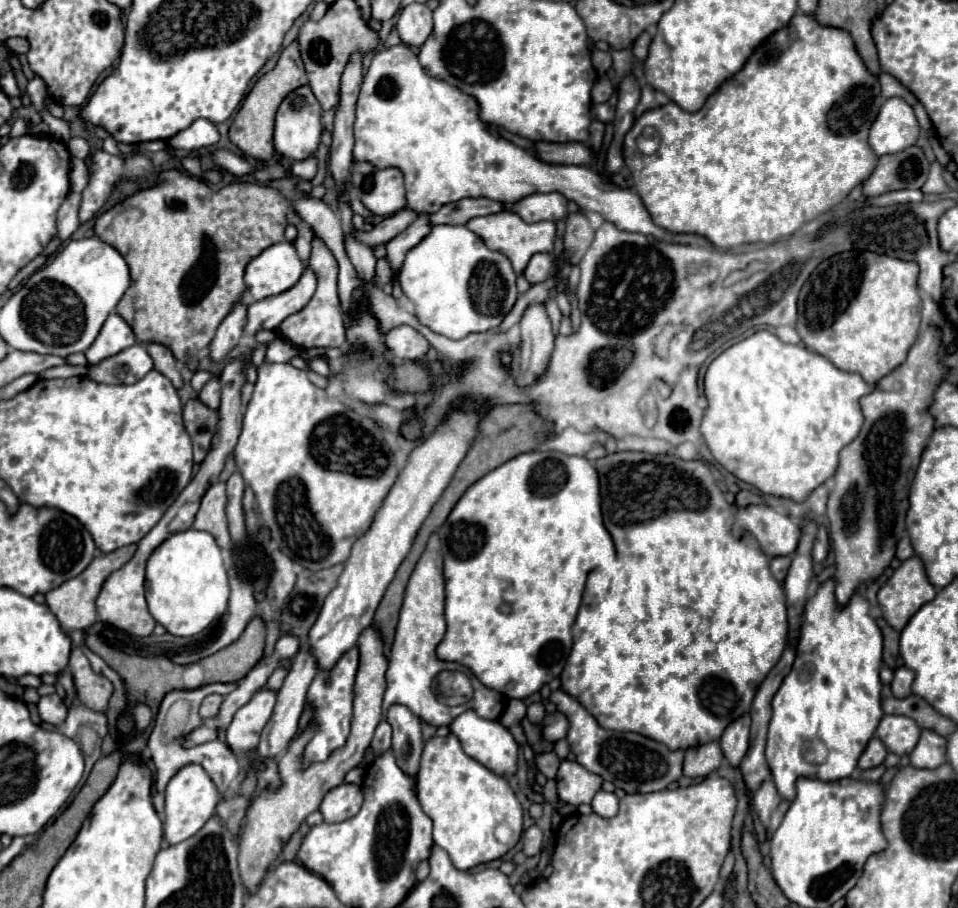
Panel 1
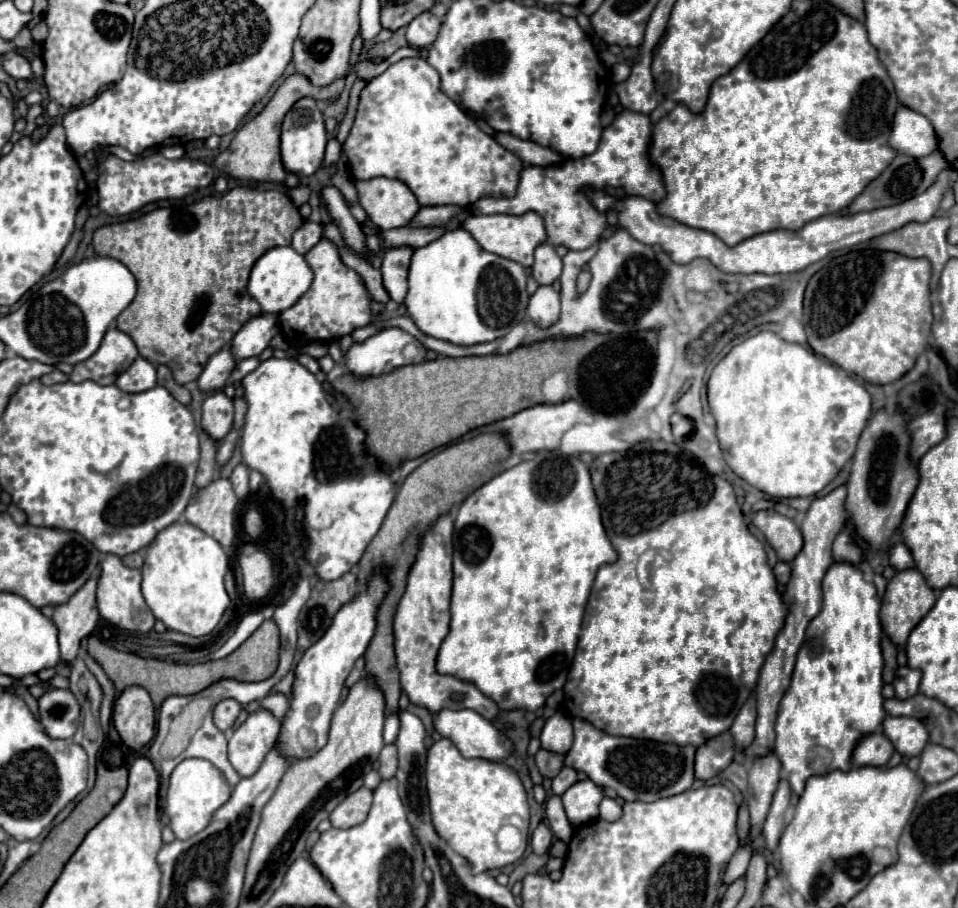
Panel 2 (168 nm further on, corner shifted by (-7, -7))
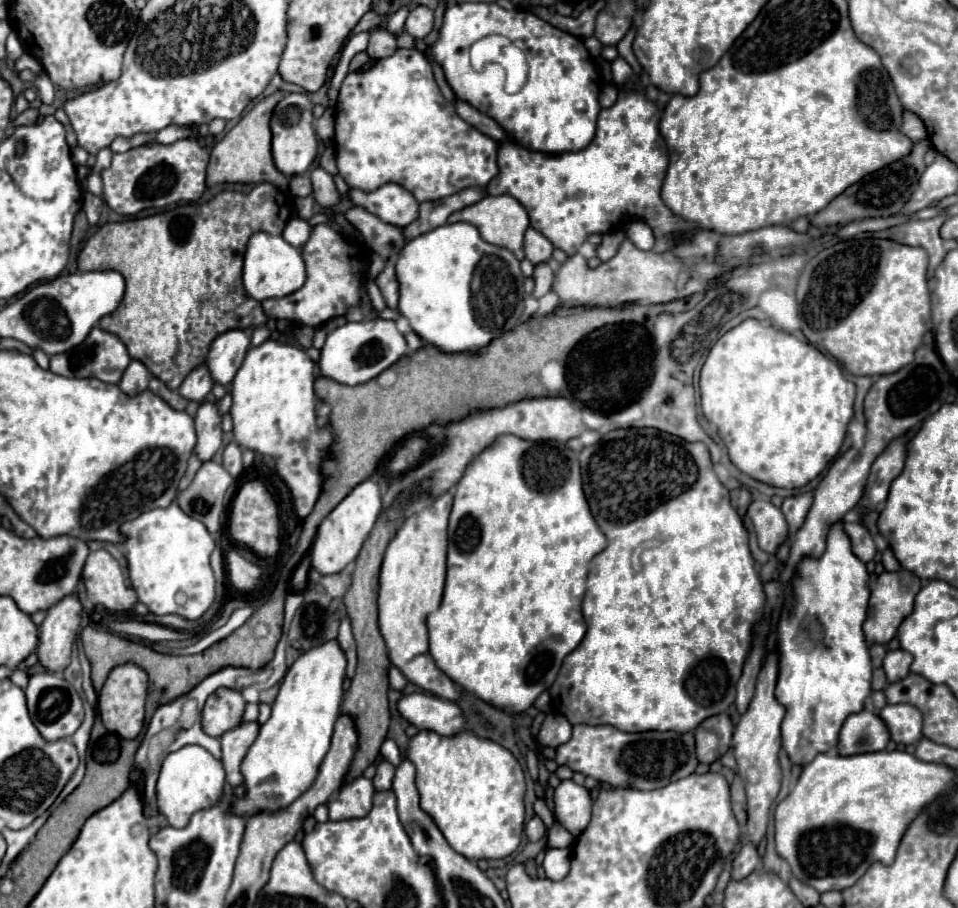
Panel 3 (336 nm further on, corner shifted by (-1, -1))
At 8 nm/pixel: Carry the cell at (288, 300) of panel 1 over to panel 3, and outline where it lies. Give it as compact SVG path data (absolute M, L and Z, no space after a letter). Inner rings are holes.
M234 329L218 335L212 341L206 357L206 367L210 371L212 381L228 385L234 379L236 371L240 369L248 347L250 347L250 337L246 331Z

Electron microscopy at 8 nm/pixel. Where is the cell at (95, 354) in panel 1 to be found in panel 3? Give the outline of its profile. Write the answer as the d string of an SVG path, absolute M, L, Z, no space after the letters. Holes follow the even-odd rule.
M94 327L90 331L90 335L78 347L50 357L50 371L56 375L78 377L78 379L94 377L94 379L100 379L104 383L114 383L114 385L122 379L122 373L126 371L128 365L130 365L130 355L128 355L124 343L100 327Z

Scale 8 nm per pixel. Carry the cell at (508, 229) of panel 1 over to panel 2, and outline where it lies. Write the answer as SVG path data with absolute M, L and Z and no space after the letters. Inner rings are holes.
M532 211L528 215L470 215L464 221L464 229L478 241L482 249L512 259L522 267L530 267L534 263L534 249L546 243L544 221Z

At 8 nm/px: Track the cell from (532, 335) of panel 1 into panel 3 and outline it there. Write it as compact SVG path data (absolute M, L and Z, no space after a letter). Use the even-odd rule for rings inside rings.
M538 263L538 265L534 265L534 275L532 277L536 281L534 295L536 297L544 297L552 289L552 281L554 281L554 271L552 271L550 263Z

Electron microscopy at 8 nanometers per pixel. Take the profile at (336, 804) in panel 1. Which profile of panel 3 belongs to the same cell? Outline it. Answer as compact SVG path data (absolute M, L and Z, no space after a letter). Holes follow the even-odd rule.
M358 777L352 783L344 785L336 797L328 803L330 819L342 821L342 819L354 819L354 817L366 817L372 809L372 797L374 797L374 785L366 777Z

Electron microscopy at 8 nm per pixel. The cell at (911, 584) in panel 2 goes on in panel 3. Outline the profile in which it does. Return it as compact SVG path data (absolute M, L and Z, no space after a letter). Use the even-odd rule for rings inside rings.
M900 569L896 573L882 573L876 581L876 587L872 589L872 595L870 595L870 607L868 607L868 617L864 621L864 637L866 637L866 643L872 645L872 643L880 643L880 645L886 645L898 631L898 625L902 623L904 617L908 617L914 609L914 597L918 595L922 587L922 581L906 571L906 569Z

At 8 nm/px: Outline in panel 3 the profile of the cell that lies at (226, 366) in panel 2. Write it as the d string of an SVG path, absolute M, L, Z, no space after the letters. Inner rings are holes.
M206 365L194 369L186 379L184 383L178 387L178 393L188 399L188 401L196 401L196 403L202 403L206 399L206 395L210 393L212 389L212 377L206 369Z

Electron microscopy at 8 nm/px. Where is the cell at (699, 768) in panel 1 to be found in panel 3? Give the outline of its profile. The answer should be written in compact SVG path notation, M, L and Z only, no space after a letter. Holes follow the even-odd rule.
M726 713L708 717L706 721L702 721L702 725L698 725L698 729L694 731L698 761L712 763L720 759L730 747L732 731L734 731L734 725Z

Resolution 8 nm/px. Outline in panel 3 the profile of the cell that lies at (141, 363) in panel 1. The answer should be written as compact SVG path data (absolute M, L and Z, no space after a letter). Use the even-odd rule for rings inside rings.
M132 361L126 369L126 373L122 375L122 381L118 383L118 387L126 393L126 395L138 395L142 391L148 389L148 381L150 381L150 373L148 369L140 363L140 361Z

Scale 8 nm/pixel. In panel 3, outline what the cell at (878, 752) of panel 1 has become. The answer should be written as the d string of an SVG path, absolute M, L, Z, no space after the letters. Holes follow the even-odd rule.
M862 709L860 713L852 713L842 729L838 741L840 755L856 755L868 751L882 751L890 741L890 733L886 723L872 711Z

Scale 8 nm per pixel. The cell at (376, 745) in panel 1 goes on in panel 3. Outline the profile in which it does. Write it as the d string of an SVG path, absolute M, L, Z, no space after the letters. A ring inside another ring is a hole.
M382 761L376 767L376 777L372 779L376 791L388 791L388 789L392 789L392 779L394 779L394 767L388 761Z

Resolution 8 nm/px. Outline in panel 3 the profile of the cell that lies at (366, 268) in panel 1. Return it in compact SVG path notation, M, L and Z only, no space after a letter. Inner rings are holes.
M314 167L310 173L312 185L314 185L314 199L318 205L322 207L330 207L334 203L340 201L340 193L332 181L332 175L328 171L324 171L322 167Z

